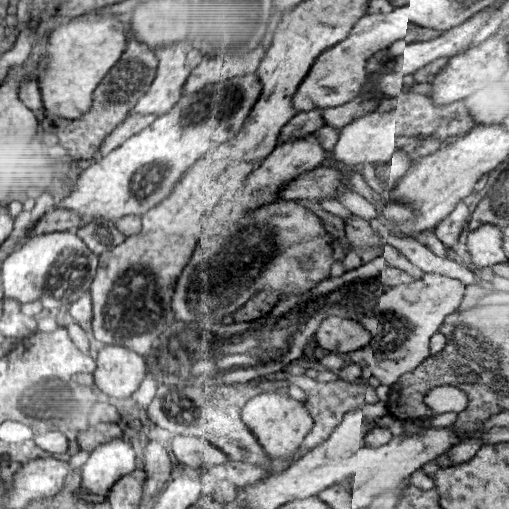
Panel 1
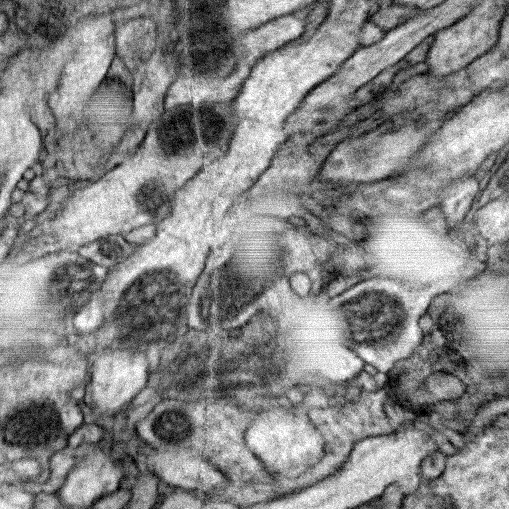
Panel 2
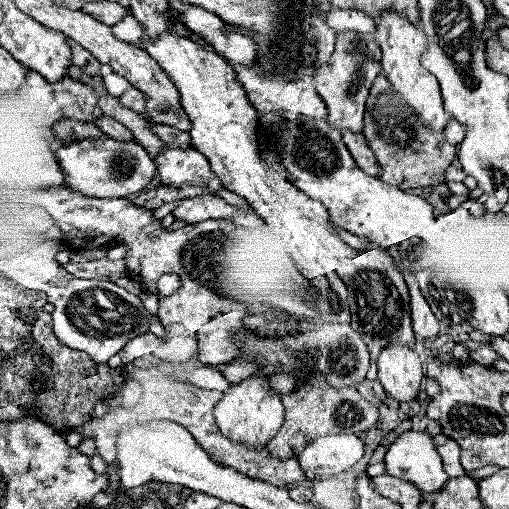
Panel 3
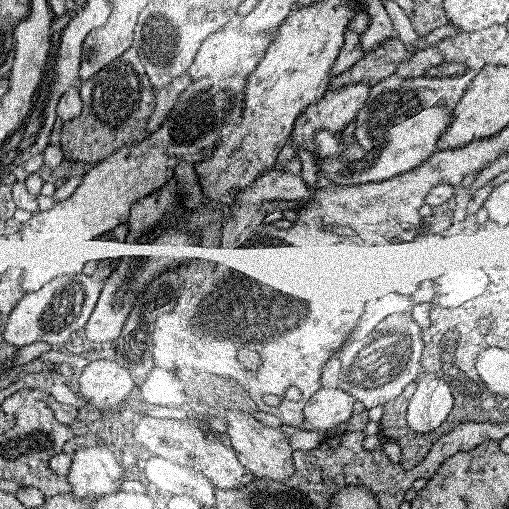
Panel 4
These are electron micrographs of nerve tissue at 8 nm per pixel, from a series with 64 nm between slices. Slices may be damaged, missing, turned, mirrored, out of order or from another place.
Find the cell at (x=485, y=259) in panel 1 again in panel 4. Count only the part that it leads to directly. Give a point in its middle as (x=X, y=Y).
(x=505, y=203)

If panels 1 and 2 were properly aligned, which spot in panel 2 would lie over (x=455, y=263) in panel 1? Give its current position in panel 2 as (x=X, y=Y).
(x=454, y=243)

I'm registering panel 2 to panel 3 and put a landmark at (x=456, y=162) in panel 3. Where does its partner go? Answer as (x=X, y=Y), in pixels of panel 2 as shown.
(x=45, y=154)

